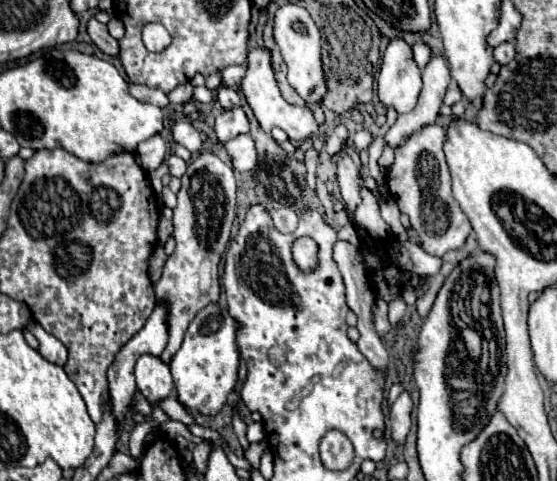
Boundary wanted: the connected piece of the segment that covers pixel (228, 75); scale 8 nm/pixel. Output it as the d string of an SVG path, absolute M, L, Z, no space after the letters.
M236 65L236 67L226 67L222 71L222 85L226 87L234 87L240 83L240 79L244 77L244 65Z

